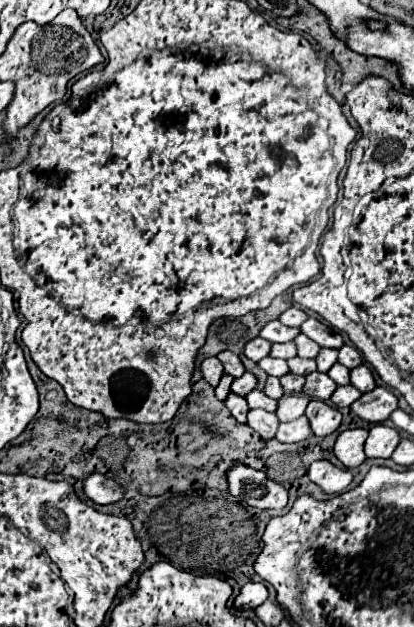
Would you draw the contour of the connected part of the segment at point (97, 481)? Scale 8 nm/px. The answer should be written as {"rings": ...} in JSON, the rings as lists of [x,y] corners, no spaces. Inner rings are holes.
{"rings":[[[92,473],[84,479],[84,493],[94,501],[94,503],[100,503],[100,505],[108,505],[108,503],[118,503],[124,493],[126,493],[126,487],[116,483],[114,479],[106,477],[106,475],[100,475],[100,473]]]}

